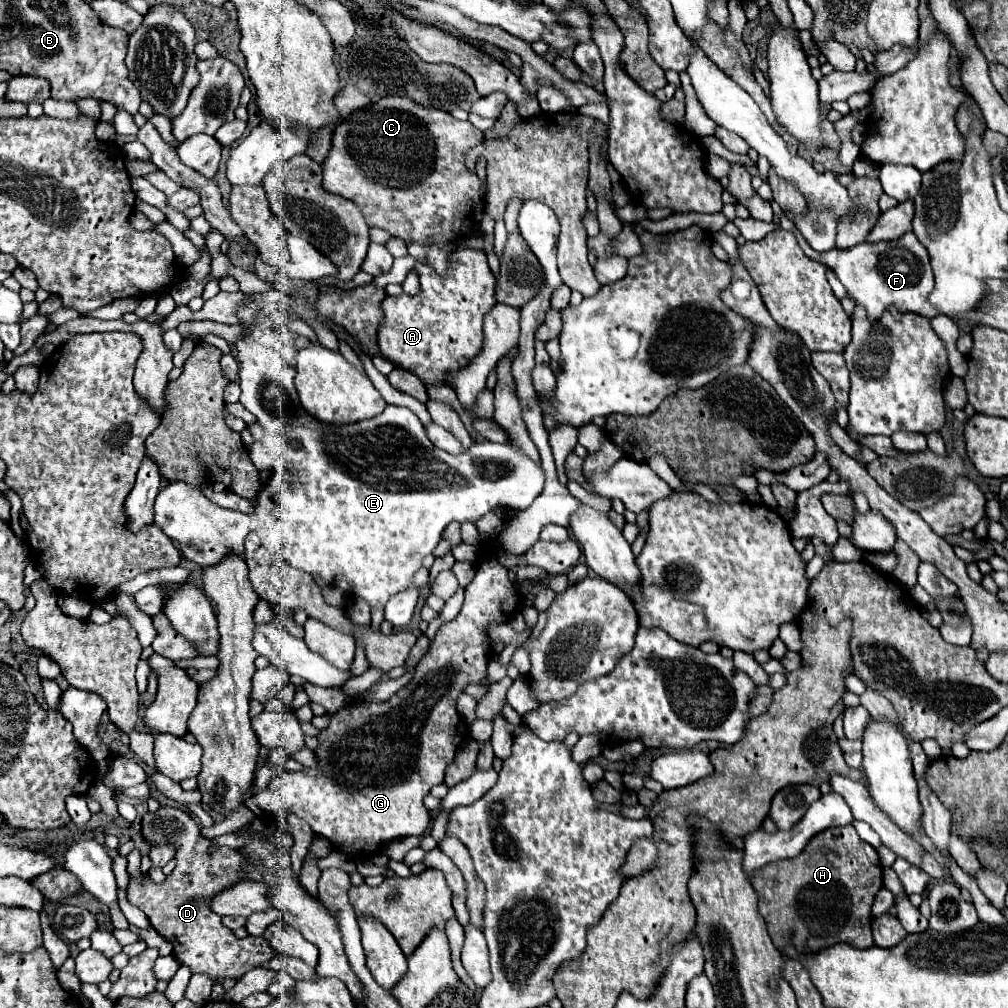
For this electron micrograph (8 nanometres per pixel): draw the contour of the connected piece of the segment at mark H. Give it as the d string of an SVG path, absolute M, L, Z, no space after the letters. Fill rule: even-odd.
M851 824L827 828L815 834L799 856L767 864L763 866L763 870L755 870L755 876L751 876L751 884L759 896L759 912L765 918L769 936L779 950L789 944L793 944L799 952L817 952L839 942L851 944L855 948L869 948L873 944L871 904L875 894L883 886L883 868L877 858L877 850L871 844L863 842Z

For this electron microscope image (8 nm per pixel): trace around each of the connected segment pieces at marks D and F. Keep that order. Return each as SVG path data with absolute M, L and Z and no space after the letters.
M163 806L157 814L145 814L143 818L143 836L151 844L171 842L177 846L177 866L165 878L163 884L155 884L153 880L145 880L137 884L131 880L127 888L127 900L143 910L153 928L173 944L173 956L191 968L191 972L205 972L213 976L213 980L221 982L223 978L241 978L251 968L257 968L269 962L275 956L271 944L263 937L247 936L239 939L233 930L221 924L221 918L209 910L209 898L219 894L219 890L241 880L241 854L233 848L219 848L209 852L211 840L203 838L199 832L199 824L185 814L183 810Z
M776 202L775 206L781 212L779 226L795 234L798 244L808 257L835 270L841 284L855 298L855 304L859 304L867 310L871 322L881 318L881 314L885 312L887 306L895 306L899 312L915 312L915 314L921 314L927 318L933 318L939 314L939 310L935 310L935 306L931 306L927 302L929 292L933 290L933 270L929 264L929 254L913 232L907 232L899 240L863 242L859 246L853 246L851 250L833 248L829 252L819 254L808 245L793 222L785 216Z

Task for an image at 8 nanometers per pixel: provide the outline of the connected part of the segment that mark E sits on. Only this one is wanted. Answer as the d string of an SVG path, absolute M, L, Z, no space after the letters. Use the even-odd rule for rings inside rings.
M255 292L255 294L245 294L245 298L249 298L249 302L245 306L241 306L237 310L237 318L239 318L239 324L241 328L245 330L245 336L237 338L235 342L235 348L237 348L237 362L239 362L239 384L241 384L241 404L245 406L245 410L249 410L257 422L263 426L265 438L261 441L256 441L257 444L261 444L265 448L265 452L271 456L271 462L273 462L273 468L277 470L283 470L281 472L281 478L275 486L275 480L269 481L267 484L263 484L263 488L256 496L255 511L251 514L257 516L257 528L252 530L245 540L245 556L247 556L247 550L261 550L261 564L263 568L275 568L275 554L281 554L291 566L299 568L299 570L305 570L313 576L319 576L323 578L327 584L335 584L337 588L341 588L345 594L349 596L361 596L363 600L367 600L371 606L375 604L387 604L387 600L405 590L405 588L411 588L413 586L413 574L421 568L421 560L431 554L437 546L437 542L441 540L441 532L445 530L445 526L449 522L477 522L483 514L495 510L497 506L509 506L509 508L517 508L517 510L525 510L531 506L531 502L541 494L543 486L545 486L545 472L539 464L535 464L533 460L529 460L523 452L519 452L519 448L511 446L511 444L493 444L493 442L485 442L485 444L473 444L471 450L463 452L461 456L453 456L453 454L447 454L445 450L439 450L431 444L431 440L427 438L425 430L423 430L423 424L421 420L409 410L409 408L403 408L403 406L387 406L379 416L375 418L369 418L369 420L361 420L361 422L355 422L355 424L345 424L345 426L333 426L333 424L323 424L315 418L311 418L299 404L299 396L297 396L297 390L293 386L293 374L295 374L295 354L297 354L297 348L295 348L295 334L289 332L287 328L275 328L273 320L269 314L263 312L263 308L269 304L269 298L267 298L269 292Z

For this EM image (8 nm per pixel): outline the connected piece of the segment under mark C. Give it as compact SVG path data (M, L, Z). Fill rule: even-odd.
M389 96L351 112L333 132L327 160L323 162L323 186L357 204L369 228L383 228L407 242L409 256L433 266L439 276L449 274L449 256L471 236L481 234L483 190L479 176L465 166L465 154L483 142L483 132L471 122L461 122L449 112L423 108L409 98Z

